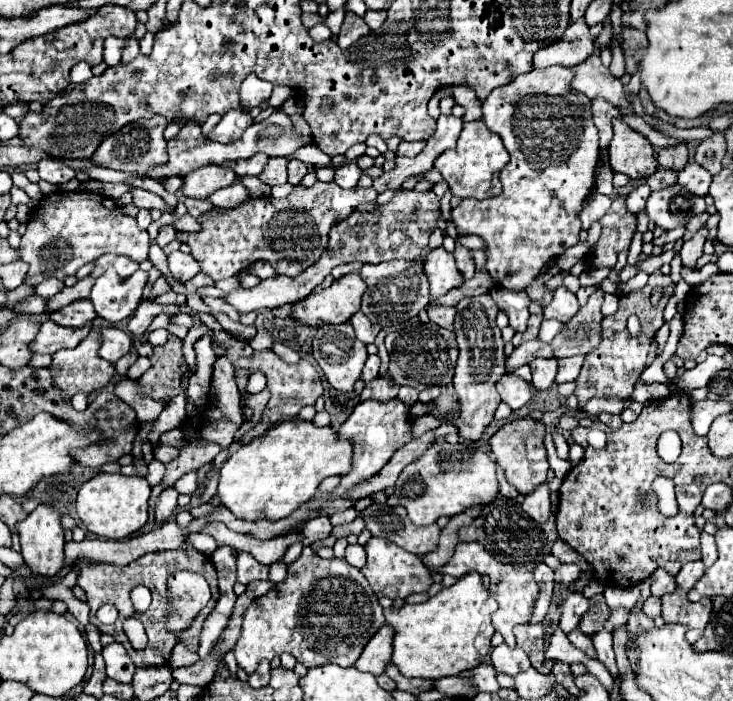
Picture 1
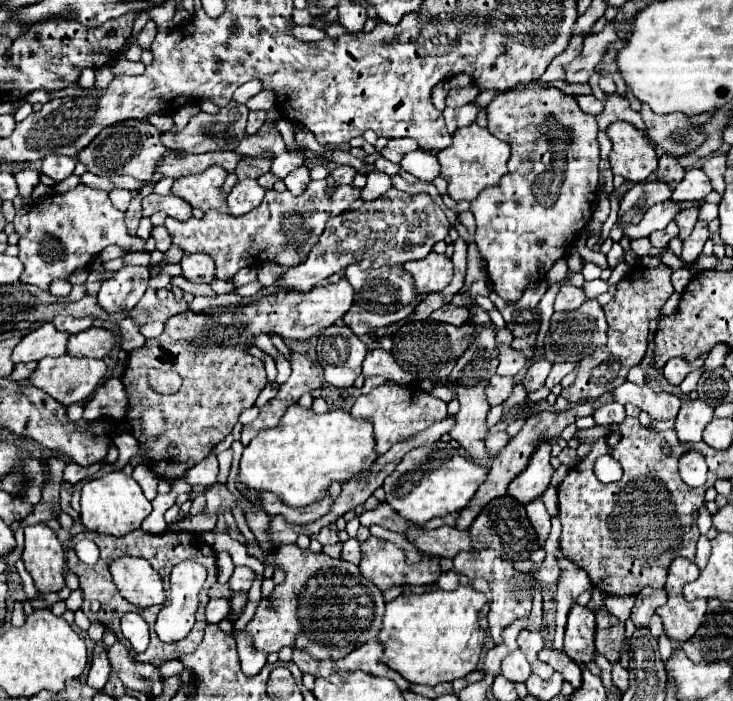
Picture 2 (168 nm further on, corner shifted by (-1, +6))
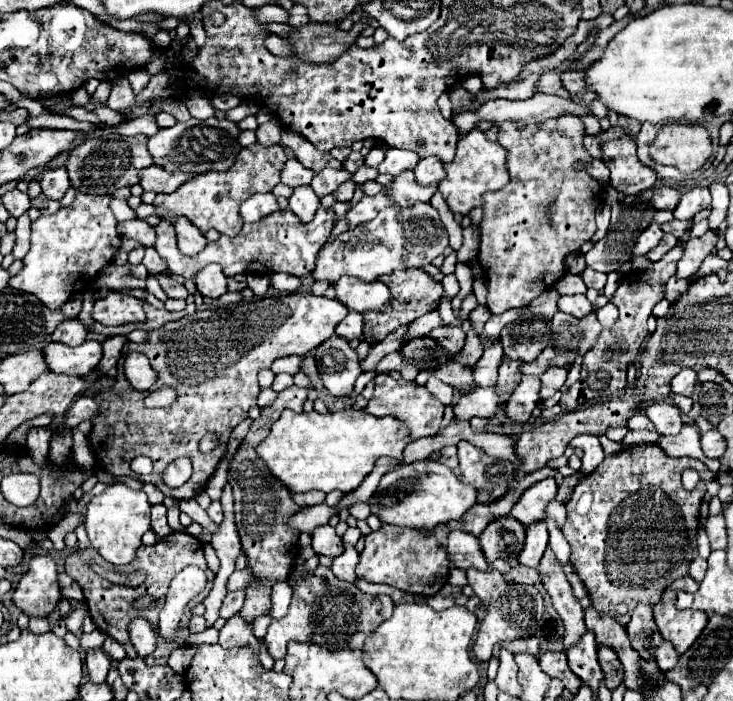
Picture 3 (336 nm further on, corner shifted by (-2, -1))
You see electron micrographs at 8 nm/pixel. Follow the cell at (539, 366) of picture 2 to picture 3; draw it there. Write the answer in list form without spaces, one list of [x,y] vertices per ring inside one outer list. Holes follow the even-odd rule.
[[[523,376],[505,404],[507,418],[511,418],[513,422],[527,422],[539,402],[539,386],[541,382],[537,376]]]

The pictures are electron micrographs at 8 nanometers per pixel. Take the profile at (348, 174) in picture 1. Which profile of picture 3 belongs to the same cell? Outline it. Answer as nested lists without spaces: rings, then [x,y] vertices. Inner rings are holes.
[[[347,180],[345,184],[341,184],[341,186],[333,192],[333,196],[335,196],[339,202],[349,202],[349,200],[353,198],[353,192],[355,192],[355,182],[353,182],[353,180]]]

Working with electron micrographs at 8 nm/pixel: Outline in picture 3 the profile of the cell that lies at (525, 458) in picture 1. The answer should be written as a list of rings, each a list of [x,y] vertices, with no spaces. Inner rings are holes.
[[[553,478],[541,480],[535,486],[531,486],[529,490],[525,490],[525,494],[513,506],[511,516],[527,528],[527,526],[535,524],[535,520],[545,518],[545,506],[555,498],[555,494],[557,494],[555,480]]]

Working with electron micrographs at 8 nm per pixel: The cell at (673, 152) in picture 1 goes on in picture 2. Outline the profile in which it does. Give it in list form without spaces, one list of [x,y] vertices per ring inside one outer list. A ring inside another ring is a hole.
[[[664,153],[664,155],[660,155],[660,165],[658,165],[654,177],[660,181],[666,181],[670,185],[676,185],[678,181],[682,181],[684,173],[686,173],[686,169],[680,165],[680,159]]]

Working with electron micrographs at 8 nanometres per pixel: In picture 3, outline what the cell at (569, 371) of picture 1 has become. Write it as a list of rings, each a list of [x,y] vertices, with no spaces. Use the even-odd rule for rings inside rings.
[[[549,368],[547,372],[543,372],[539,376],[539,380],[541,380],[539,396],[541,396],[541,400],[545,400],[545,398],[553,396],[557,390],[561,390],[561,386],[567,380],[567,370],[565,368]]]

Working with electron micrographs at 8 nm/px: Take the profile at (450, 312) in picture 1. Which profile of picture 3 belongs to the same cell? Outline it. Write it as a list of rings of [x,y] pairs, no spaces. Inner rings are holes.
[[[437,326],[435,330],[431,330],[431,338],[439,340],[439,344],[447,348],[447,352],[461,352],[465,344],[465,332],[461,330],[461,326]]]

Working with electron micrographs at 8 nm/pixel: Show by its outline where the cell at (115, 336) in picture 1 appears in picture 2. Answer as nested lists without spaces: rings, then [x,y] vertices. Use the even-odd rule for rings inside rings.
[[[92,327],[88,331],[76,333],[68,339],[68,353],[74,357],[94,357],[104,359],[118,343],[118,337],[110,329]]]

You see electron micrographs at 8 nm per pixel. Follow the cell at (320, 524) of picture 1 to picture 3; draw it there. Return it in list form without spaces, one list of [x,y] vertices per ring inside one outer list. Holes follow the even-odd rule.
[[[325,524],[323,528],[315,528],[313,532],[313,550],[323,556],[339,556],[343,554],[343,540],[335,534],[335,530]]]

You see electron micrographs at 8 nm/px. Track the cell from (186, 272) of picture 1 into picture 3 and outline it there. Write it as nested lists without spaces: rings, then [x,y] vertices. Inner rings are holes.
[[[209,264],[195,276],[195,286],[207,298],[221,298],[227,292],[227,276],[217,264]]]

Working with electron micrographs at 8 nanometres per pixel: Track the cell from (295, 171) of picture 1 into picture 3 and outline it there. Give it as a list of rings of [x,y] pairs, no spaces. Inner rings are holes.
[[[311,186],[295,188],[293,196],[289,198],[289,210],[305,224],[311,222],[319,208],[319,196],[313,192]]]

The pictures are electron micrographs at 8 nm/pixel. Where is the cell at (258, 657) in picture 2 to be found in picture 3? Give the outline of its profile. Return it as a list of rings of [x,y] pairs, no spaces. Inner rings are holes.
[[[237,614],[225,622],[225,626],[219,632],[219,644],[223,648],[239,648],[249,646],[255,656],[259,656],[259,640],[251,634],[251,626]]]

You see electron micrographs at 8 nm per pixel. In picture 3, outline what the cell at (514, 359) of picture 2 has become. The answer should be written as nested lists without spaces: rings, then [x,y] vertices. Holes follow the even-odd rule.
[[[479,336],[481,342],[485,342],[485,354],[483,358],[473,366],[473,382],[481,388],[495,386],[497,384],[497,368],[503,358],[503,348],[499,340],[491,340],[489,336]]]

